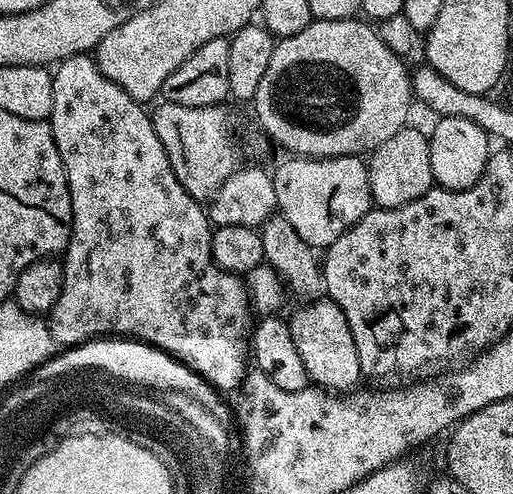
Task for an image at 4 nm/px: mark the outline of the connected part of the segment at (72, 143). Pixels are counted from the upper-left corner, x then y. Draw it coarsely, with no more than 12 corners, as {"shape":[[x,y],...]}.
{"shape":[[88,53],[52,73],[72,234],[60,347],[123,335],[214,390],[250,369],[149,110]]}

